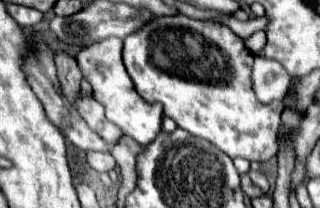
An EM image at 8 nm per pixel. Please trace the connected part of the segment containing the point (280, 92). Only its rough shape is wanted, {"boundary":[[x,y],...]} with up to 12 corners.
{"boundary":[[254,58],[260,102],[284,100],[292,82],[280,62]]}

